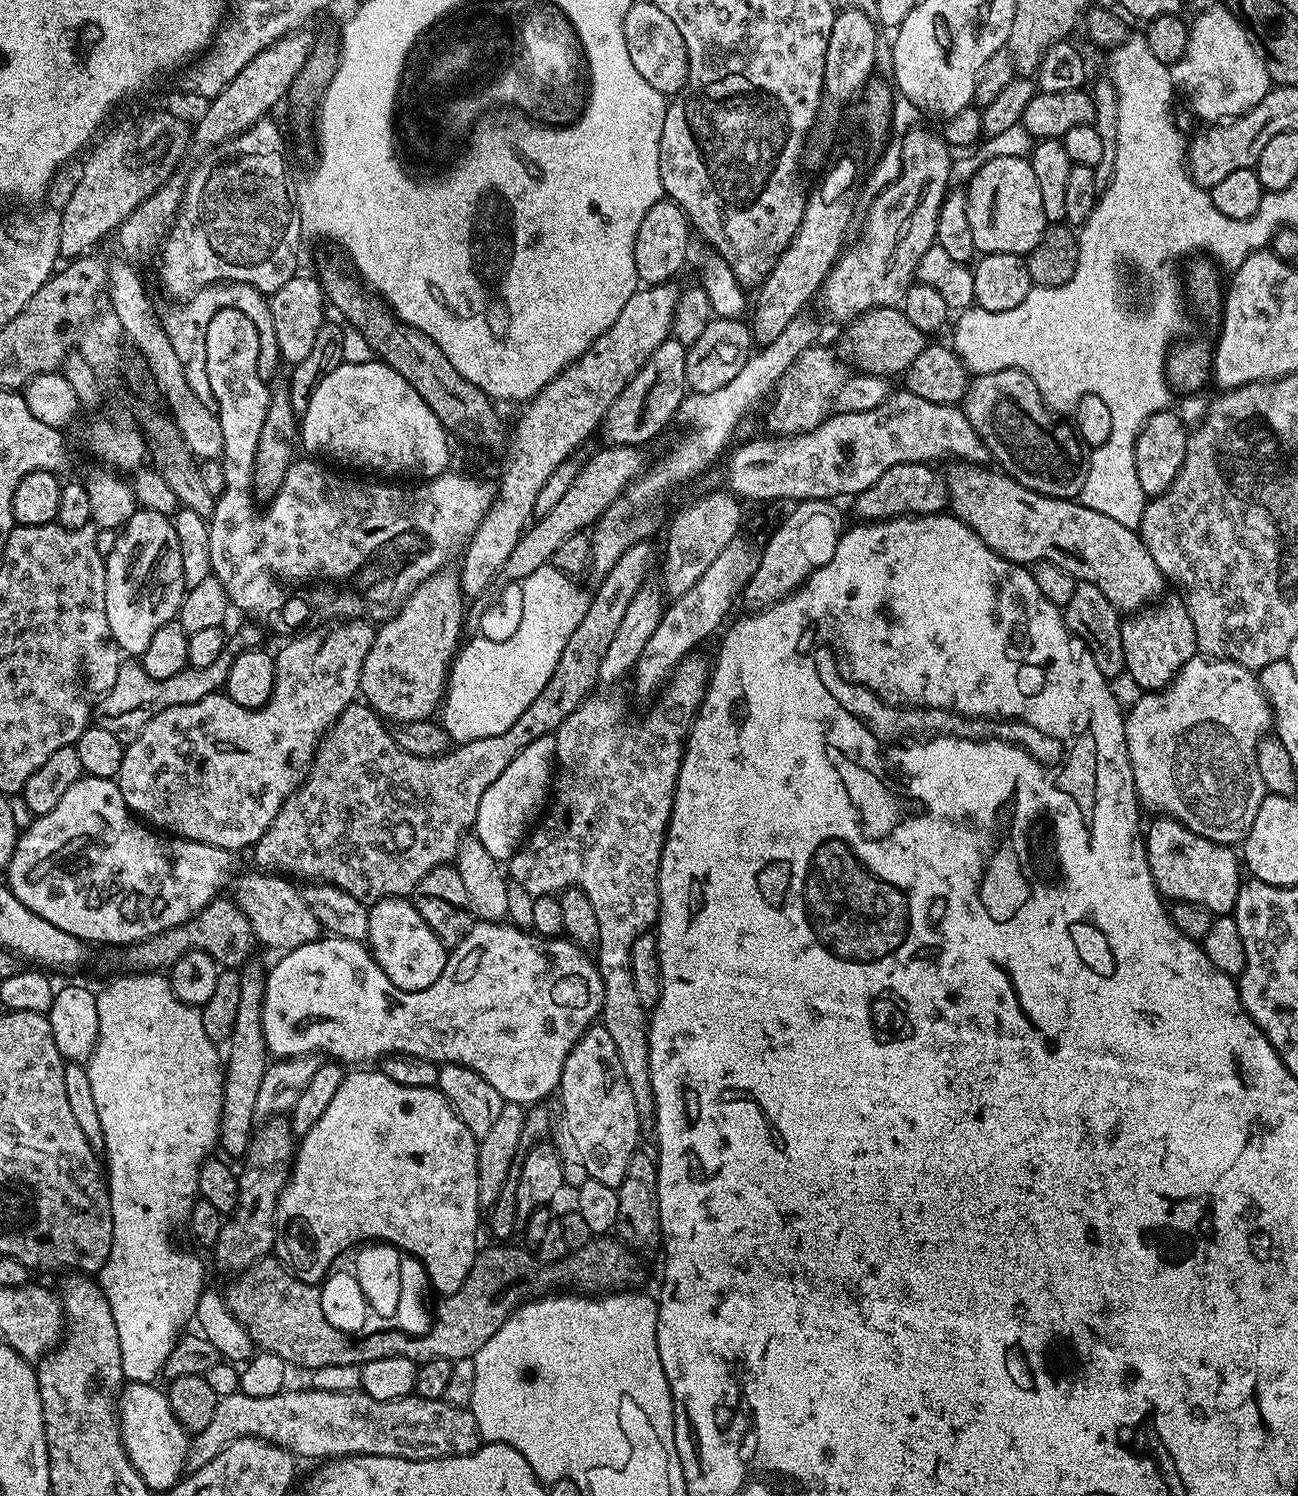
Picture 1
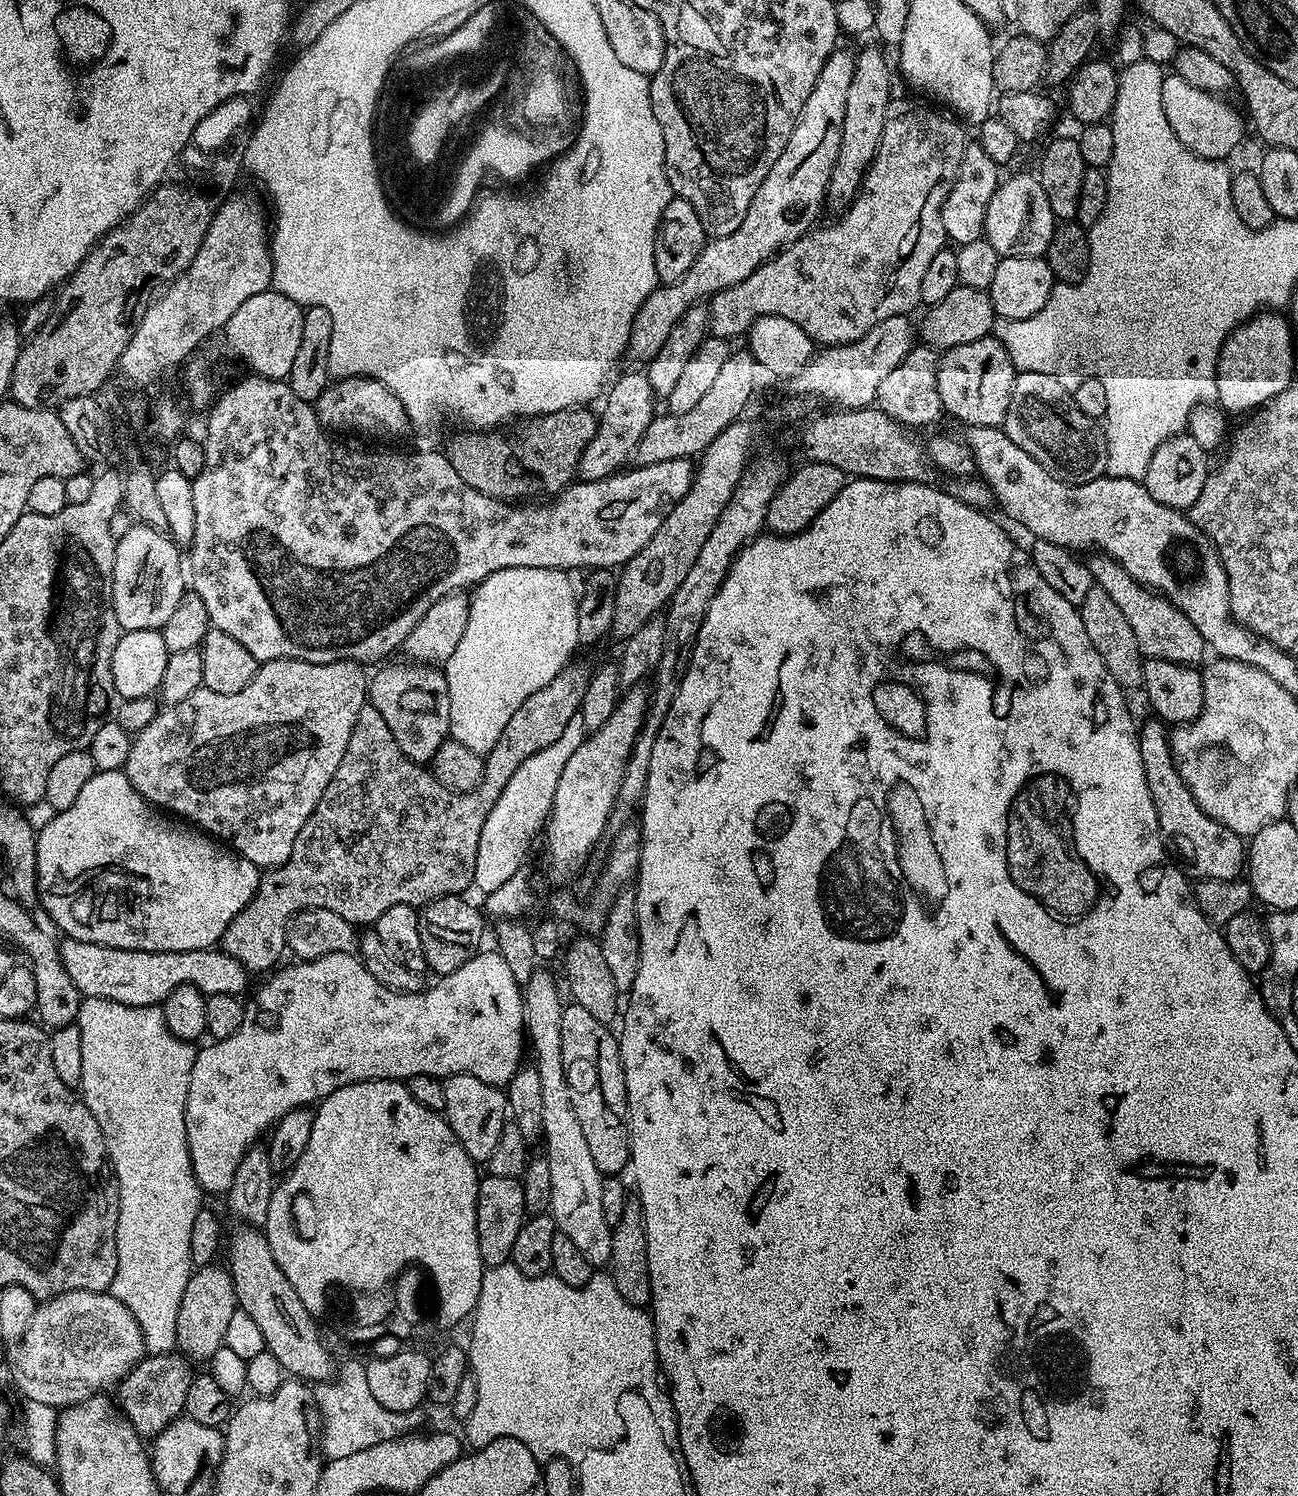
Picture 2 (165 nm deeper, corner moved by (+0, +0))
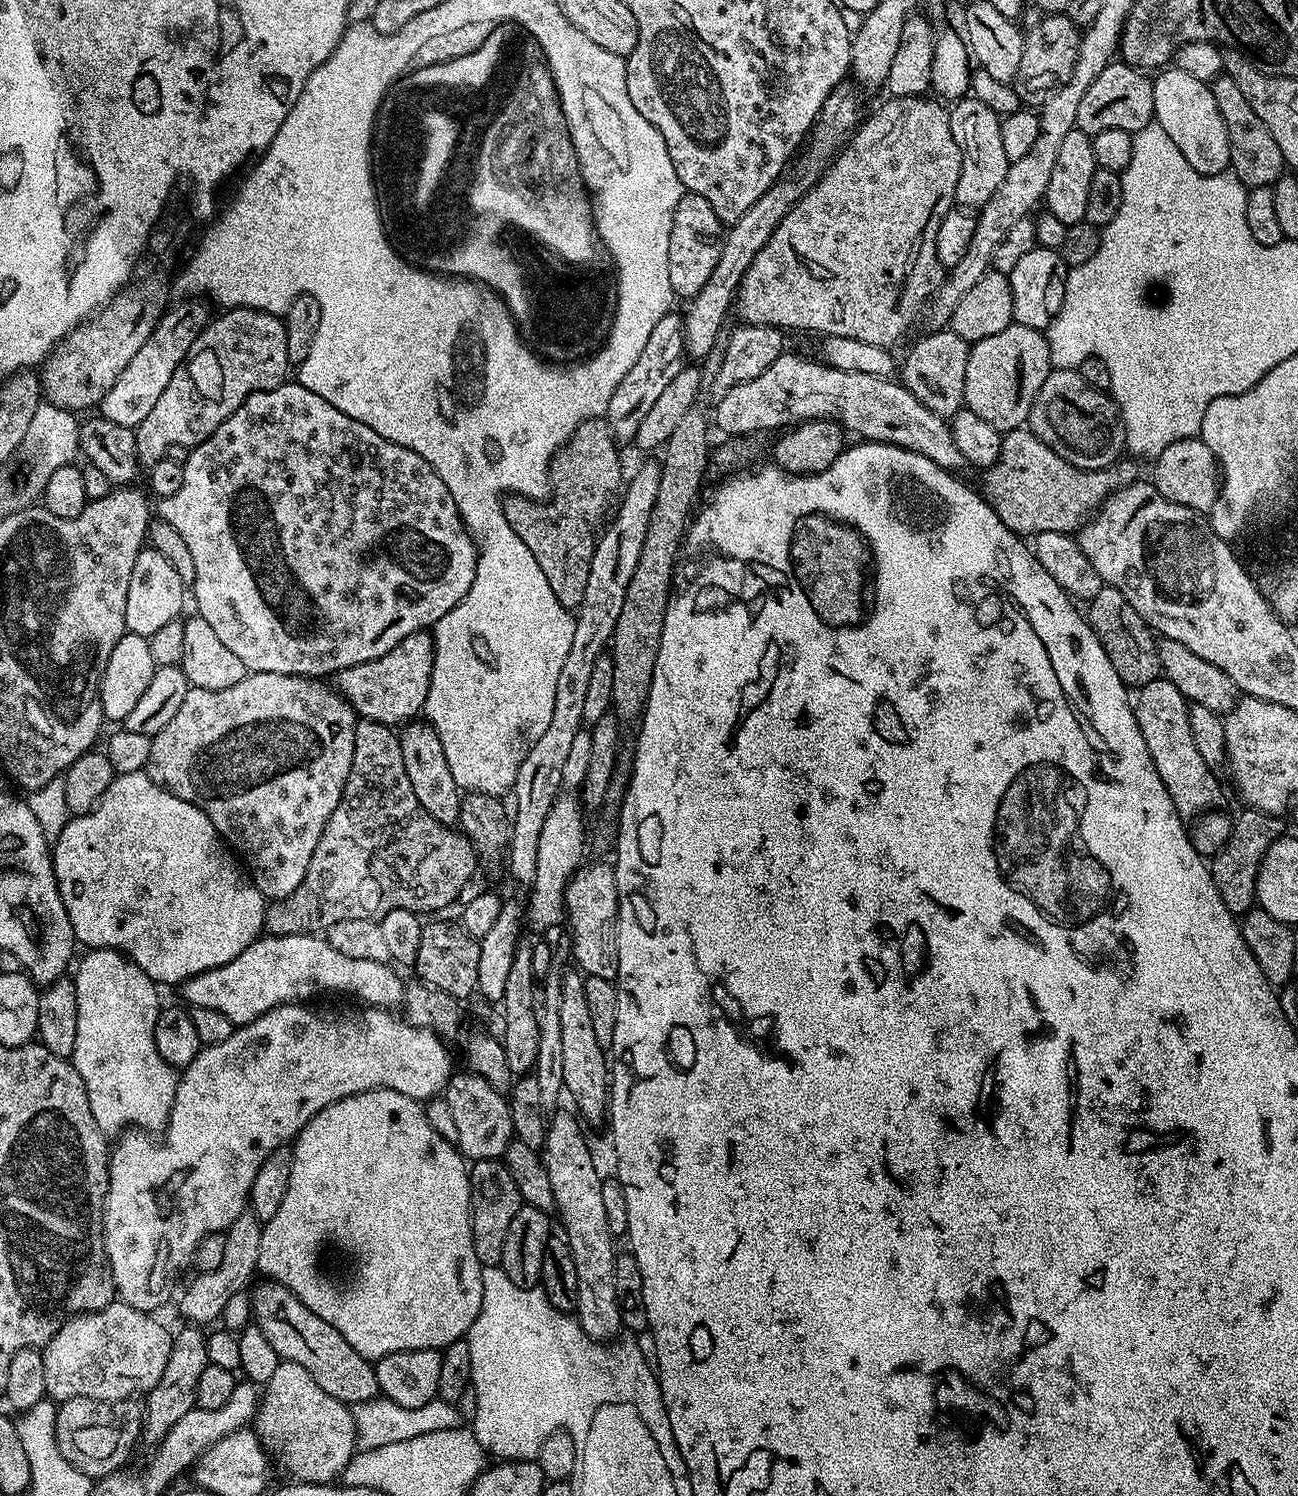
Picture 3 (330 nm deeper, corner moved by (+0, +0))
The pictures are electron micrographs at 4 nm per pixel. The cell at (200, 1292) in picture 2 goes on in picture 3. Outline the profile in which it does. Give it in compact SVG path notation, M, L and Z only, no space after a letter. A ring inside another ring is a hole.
M184 1326L179 1333L175 1333L172 1342L172 1353L166 1362L166 1370L162 1372L162 1378L154 1387L146 1393L145 1404L142 1404L142 1440L149 1446L155 1446L164 1439L165 1434L186 1414L191 1408L196 1407L196 1387L198 1377L202 1370L209 1364L206 1346L204 1345L206 1336L199 1327Z

